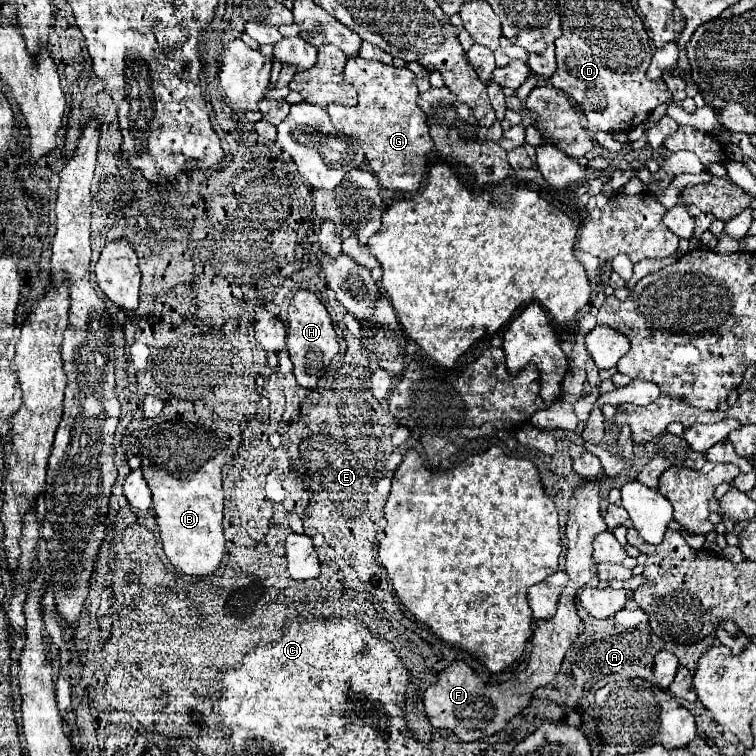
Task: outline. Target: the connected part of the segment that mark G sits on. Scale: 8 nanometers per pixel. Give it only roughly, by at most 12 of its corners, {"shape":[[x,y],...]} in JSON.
{"shape":[[350,59],[330,105],[384,189],[416,191],[434,147],[406,67]]}

